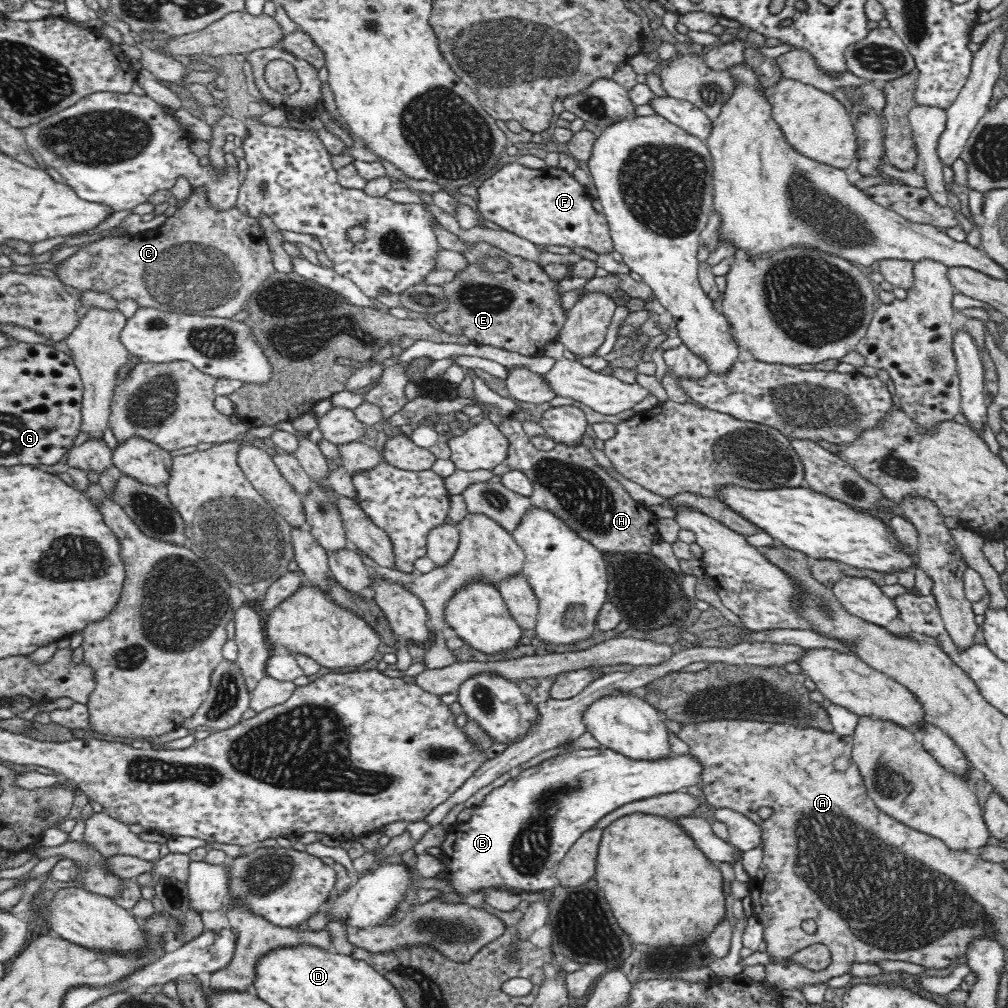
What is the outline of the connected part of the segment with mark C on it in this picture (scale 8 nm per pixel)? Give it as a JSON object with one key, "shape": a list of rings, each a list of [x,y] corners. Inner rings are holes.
{"shape":[[[196,189],[183,203],[172,216],[162,220],[162,223],[157,229],[147,230],[139,232],[133,235],[124,235],[120,237],[104,237],[98,239],[93,243],[84,245],[78,252],[64,260],[64,262],[57,269],[59,279],[62,283],[72,286],[75,289],[80,290],[100,290],[100,292],[107,292],[110,296],[116,298],[116,300],[124,300],[124,298],[134,298],[138,302],[139,306],[145,306],[146,308],[152,307],[158,310],[166,312],[178,312],[178,313],[193,313],[196,315],[210,315],[218,318],[229,319],[234,314],[238,314],[246,302],[246,298],[250,298],[260,285],[263,284],[266,278],[272,276],[276,272],[274,265],[272,265],[272,259],[270,259],[270,253],[268,252],[268,243],[264,237],[263,232],[260,230],[260,224],[258,219],[253,219],[238,211],[237,207],[225,210],[217,211],[212,209],[208,205],[208,197],[206,197],[206,191],[204,189]]]}

